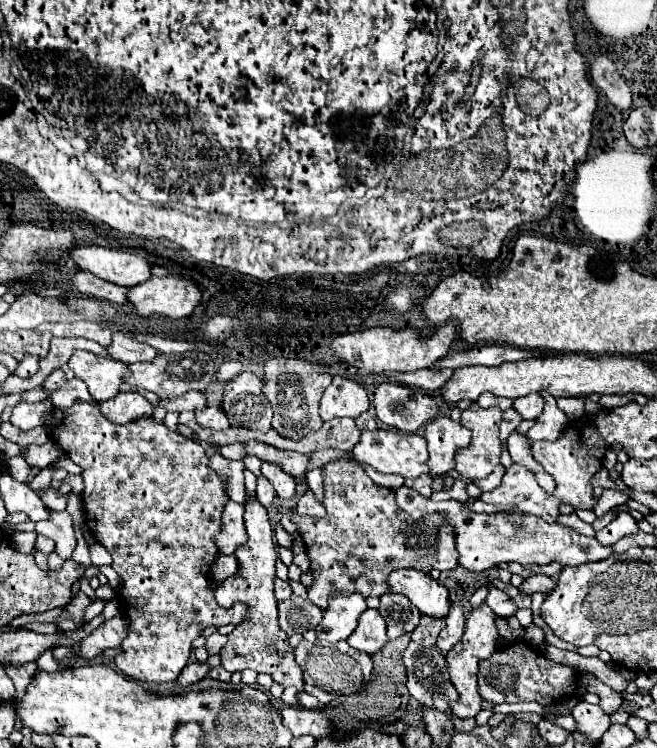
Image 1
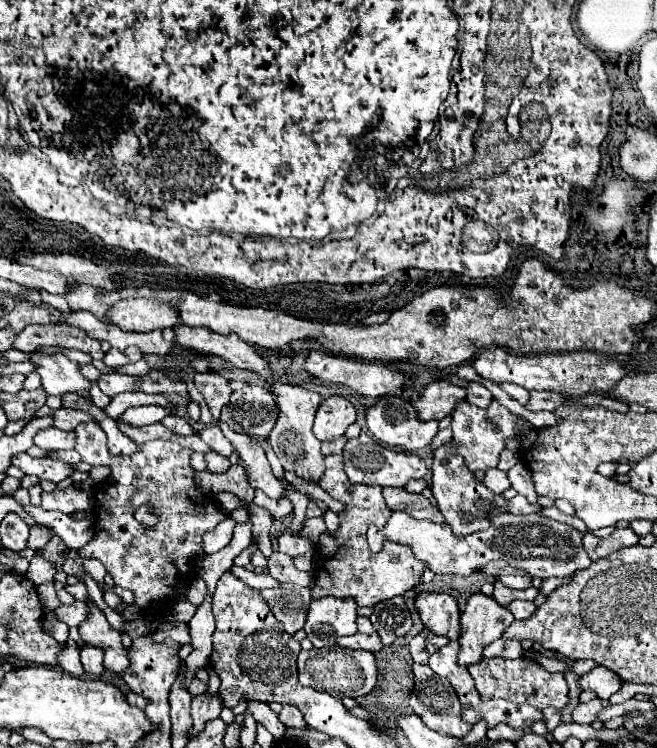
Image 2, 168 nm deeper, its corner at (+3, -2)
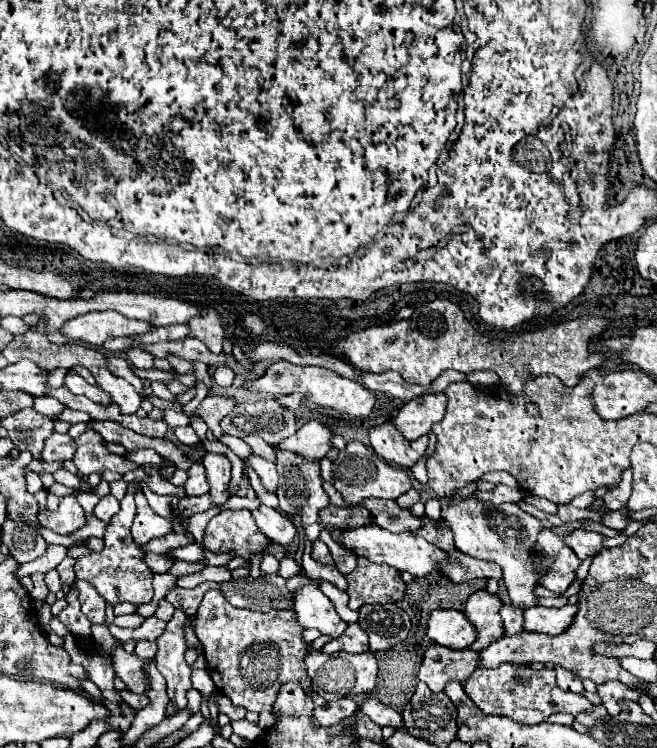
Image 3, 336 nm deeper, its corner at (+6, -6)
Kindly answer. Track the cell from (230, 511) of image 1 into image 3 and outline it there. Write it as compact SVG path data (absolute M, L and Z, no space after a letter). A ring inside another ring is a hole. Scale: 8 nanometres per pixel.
M192 543L192 545L170 549L168 557L174 559L174 561L188 561L188 563L192 563L192 561L200 561L204 557L204 549L200 545L196 545L196 543Z

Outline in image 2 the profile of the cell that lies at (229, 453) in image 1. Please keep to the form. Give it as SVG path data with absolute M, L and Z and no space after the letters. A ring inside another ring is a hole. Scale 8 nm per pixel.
M209 451L209 453L205 455L205 461L207 461L207 469L209 469L211 473L223 473L223 471L227 471L227 469L231 467L229 457L225 457L225 455L221 455L221 453L215 453L215 451Z

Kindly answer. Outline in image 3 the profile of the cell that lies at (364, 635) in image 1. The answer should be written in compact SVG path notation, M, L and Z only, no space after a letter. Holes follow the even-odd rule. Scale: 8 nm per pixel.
M348 623L348 629L340 639L332 639L322 647L324 653L336 653L336 651L346 651L346 653L364 653L368 651L368 635L360 629L358 623Z

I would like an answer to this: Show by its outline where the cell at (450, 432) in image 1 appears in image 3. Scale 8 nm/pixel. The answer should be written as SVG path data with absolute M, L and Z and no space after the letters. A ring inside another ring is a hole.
M450 495L442 497L440 501L442 501L442 519L454 531L456 547L466 555L472 555L472 557L484 559L484 561L494 561L496 565L500 565L502 573L504 573L502 575L504 585L516 607L530 609L530 607L538 605L534 587L540 583L540 577L542 577L540 569L548 571L550 563L552 563L550 557L536 553L536 539L544 525L536 517L518 509L516 503L502 503L496 509L492 503L478 501L476 497L468 497L458 505L450 505L450 501L452 501ZM536 559L540 559L540 567L534 565Z

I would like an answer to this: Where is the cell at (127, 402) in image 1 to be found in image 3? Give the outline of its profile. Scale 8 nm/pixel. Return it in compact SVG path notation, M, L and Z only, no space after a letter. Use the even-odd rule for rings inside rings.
M164 411L164 421L168 423L168 427L186 427L190 423L190 417L178 411Z

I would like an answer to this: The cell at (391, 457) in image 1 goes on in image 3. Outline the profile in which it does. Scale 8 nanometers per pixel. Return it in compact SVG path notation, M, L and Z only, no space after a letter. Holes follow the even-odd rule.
M358 441L346 443L346 449L342 449L340 455L332 461L332 475L334 475L334 487L344 497L344 503L348 507L354 507L368 497L398 499L402 493L410 491L412 487L410 477L402 469L394 469L384 459L376 457L376 453L370 447L364 447Z

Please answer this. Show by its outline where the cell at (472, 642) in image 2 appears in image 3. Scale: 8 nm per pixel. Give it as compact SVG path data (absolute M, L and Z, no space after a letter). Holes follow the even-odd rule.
M486 589L470 595L470 599L466 601L464 613L478 631L478 637L470 649L482 651L490 643L494 643L496 639L500 639L504 635L504 625L500 619L500 607L502 607L502 599L498 595L488 593Z

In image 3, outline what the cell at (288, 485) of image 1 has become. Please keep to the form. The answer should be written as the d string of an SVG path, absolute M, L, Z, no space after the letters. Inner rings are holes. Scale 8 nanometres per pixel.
M260 505L260 509L252 511L252 517L256 521L256 525L260 527L260 531L276 545L282 545L284 549L288 549L292 545L292 539L296 535L296 529L294 525L282 517L276 509L270 509L270 507L264 507Z

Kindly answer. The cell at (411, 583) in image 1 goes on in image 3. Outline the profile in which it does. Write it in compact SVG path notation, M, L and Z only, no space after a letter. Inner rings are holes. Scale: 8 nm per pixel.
M436 609L428 621L428 637L450 649L468 649L476 641L476 629L462 611Z

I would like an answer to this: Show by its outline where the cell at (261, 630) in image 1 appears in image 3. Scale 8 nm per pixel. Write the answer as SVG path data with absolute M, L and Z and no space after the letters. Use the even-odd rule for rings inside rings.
M218 589L206 591L198 613L196 613L196 637L204 645L204 657L208 661L206 671L210 673L216 689L232 699L234 705L246 711L270 711L276 693L288 681L300 681L304 690L314 699L314 721L316 725L334 725L344 717L350 717L358 705L354 699L340 699L328 703L312 689L306 673L304 659L310 653L310 643L302 639L304 627L298 623L294 609L258 613L250 609L232 607Z

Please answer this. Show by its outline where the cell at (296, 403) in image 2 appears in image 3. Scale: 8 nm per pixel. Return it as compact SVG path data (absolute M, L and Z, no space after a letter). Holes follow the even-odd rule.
M276 451L276 469L278 469L278 489L276 495L280 499L280 509L290 515L300 515L304 525L316 523L318 513L330 505L328 495L324 493L320 485L320 465L318 461L300 461L300 457L294 457L296 453L280 453Z

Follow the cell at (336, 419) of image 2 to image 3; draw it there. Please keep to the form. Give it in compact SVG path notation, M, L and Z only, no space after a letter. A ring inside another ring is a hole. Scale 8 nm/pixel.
M306 421L296 435L280 441L276 449L280 451L292 451L306 461L320 461L330 451L330 429L324 427L318 421Z

